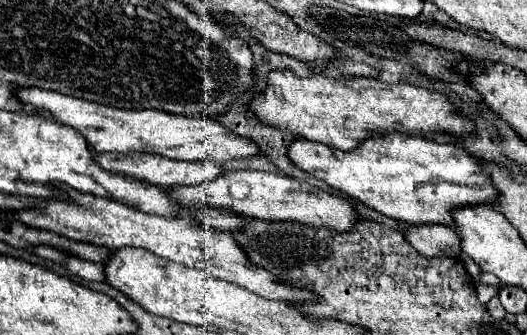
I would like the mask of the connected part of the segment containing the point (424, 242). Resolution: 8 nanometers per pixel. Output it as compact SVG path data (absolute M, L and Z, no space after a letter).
M419 225L405 229L407 243L423 257L459 257L459 239L447 225Z

